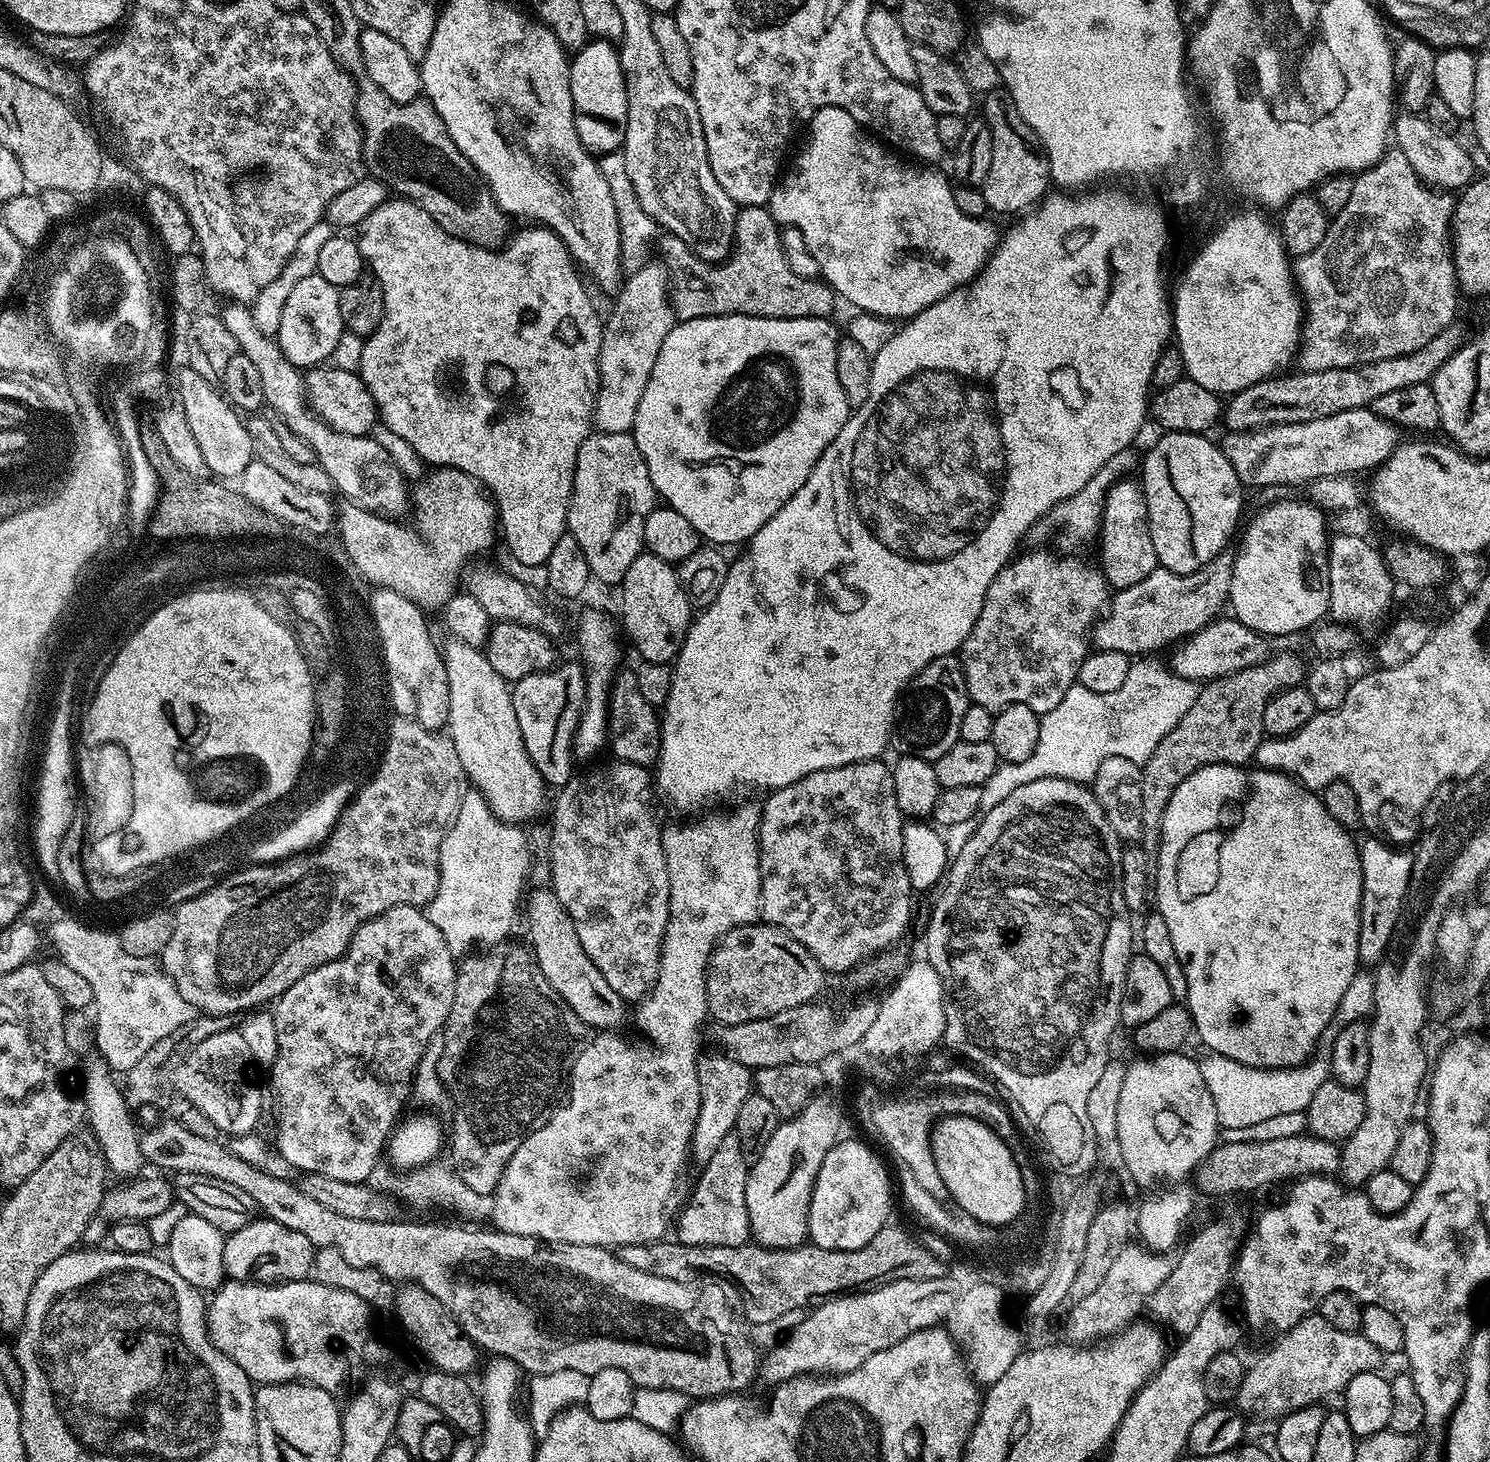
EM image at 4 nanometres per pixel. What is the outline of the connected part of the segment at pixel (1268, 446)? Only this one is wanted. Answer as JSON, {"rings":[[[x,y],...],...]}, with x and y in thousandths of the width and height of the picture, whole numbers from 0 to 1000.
{"rings":[[[920,278],[911,280],[901,280],[901,283],[893,283],[890,286],[885,286],[879,289],[870,290],[858,290],[855,292],[843,293],[841,295],[824,295],[820,306],[826,319],[828,319],[828,324],[831,324],[836,334],[840,334],[870,334],[877,332],[883,328],[894,325],[904,326],[905,324],[920,324],[930,317],[933,311],[941,303],[940,293],[932,287],[922,283]]]}

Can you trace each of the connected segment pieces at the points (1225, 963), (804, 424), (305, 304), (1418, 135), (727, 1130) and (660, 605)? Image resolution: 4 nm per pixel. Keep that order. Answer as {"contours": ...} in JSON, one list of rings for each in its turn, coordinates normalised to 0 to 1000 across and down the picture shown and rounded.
{"contours":[[[[811,523],[807,524],[803,528],[799,529],[795,534],[787,542],[785,550],[782,553],[779,565],[779,579],[777,586],[777,601],[777,611],[774,615],[775,623],[783,628],[783,633],[785,636],[785,642],[788,644],[788,650],[795,661],[796,666],[796,674],[797,675],[797,683],[796,689],[800,694],[800,702],[802,708],[805,708],[805,711],[809,718],[812,720],[817,720],[822,722],[823,724],[828,724],[828,726],[833,727],[835,730],[848,731],[865,731],[875,728],[879,723],[884,719],[886,713],[886,708],[890,705],[891,700],[898,689],[898,687],[901,683],[903,674],[906,674],[906,670],[909,669],[911,663],[913,661],[913,653],[911,653],[911,636],[913,635],[913,615],[914,614],[914,606],[917,603],[917,594],[913,587],[913,580],[907,575],[908,570],[904,566],[901,566],[895,560],[893,560],[893,554],[890,554],[888,547],[883,541],[879,540],[874,536],[869,534],[866,531],[862,531],[860,528],[852,528],[845,524],[832,524],[827,523]]],[[[472,216],[465,219],[456,219],[447,228],[444,239],[442,239],[442,246],[439,247],[439,253],[436,253],[436,261],[431,267],[431,275],[428,275],[428,283],[426,283],[424,299],[436,321],[436,330],[439,330],[441,340],[448,347],[455,349],[458,354],[461,354],[463,360],[476,373],[497,372],[505,369],[530,341],[544,327],[546,319],[552,311],[562,300],[565,291],[569,288],[570,280],[569,273],[562,261],[562,239],[565,227],[558,222],[556,218],[511,218],[511,216]]],[[[211,188],[203,190],[203,193],[197,196],[195,204],[192,204],[189,223],[187,223],[184,232],[196,249],[206,253],[217,250],[222,244],[224,237],[227,237],[227,231],[232,227],[228,211],[228,198],[221,196],[219,190]]],[[[944,75],[940,77],[940,79],[939,77],[935,81],[934,92],[936,94],[936,101],[939,101],[941,105],[944,105],[946,114],[949,114],[954,124],[966,130],[985,129],[989,122],[988,107],[979,98],[979,95],[962,89],[962,86],[960,86],[960,83],[956,82],[955,79]]],[[[473,719],[467,724],[469,763],[464,776],[463,791],[470,798],[475,796],[477,790],[485,784],[485,779],[493,774],[496,757],[498,756],[500,751],[505,748],[506,744],[506,736],[503,731],[498,729],[498,726],[495,726],[492,722],[489,722],[488,719],[483,719]]],[[[432,376],[423,390],[420,390],[419,397],[415,400],[416,405],[416,421],[419,423],[419,432],[423,440],[427,443],[429,451],[432,453],[442,453],[450,455],[462,433],[462,427],[466,423],[464,412],[458,404],[454,389],[442,382],[438,378]]]]}

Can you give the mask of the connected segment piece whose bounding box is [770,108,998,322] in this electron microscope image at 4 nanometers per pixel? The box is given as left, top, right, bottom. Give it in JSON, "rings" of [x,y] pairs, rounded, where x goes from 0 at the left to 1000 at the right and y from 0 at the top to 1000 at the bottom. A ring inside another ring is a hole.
{"rings":[[[552,74],[546,78],[546,81],[542,85],[542,99],[537,104],[537,107],[532,112],[532,116],[526,118],[525,122],[518,130],[517,144],[521,154],[531,155],[538,159],[543,172],[546,175],[546,179],[550,183],[550,188],[554,194],[556,194],[564,206],[570,205],[574,212],[578,214],[595,217],[599,220],[607,220],[615,216],[619,212],[627,209],[635,201],[648,196],[654,192],[656,187],[660,184],[661,181],[665,177],[666,173],[670,169],[668,156],[665,153],[665,150],[656,148],[649,148],[643,144],[640,139],[640,127],[631,118],[628,118],[626,114],[615,114],[614,111],[606,112],[605,107],[601,103],[597,103],[590,95],[586,94],[577,84],[568,75],[564,74]]]}

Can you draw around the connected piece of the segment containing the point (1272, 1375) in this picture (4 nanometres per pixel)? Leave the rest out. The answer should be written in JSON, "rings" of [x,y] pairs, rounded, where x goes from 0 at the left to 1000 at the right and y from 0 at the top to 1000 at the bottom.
{"rings":[[[885,899],[874,902],[865,911],[861,912],[857,917],[859,917],[852,925],[847,925],[835,939],[835,945],[830,953],[828,960],[836,969],[844,969],[846,971],[858,973],[868,964],[880,960],[886,960],[896,952],[897,954],[905,947],[906,943],[915,938],[921,938],[924,935],[923,932],[928,930],[927,925],[922,921],[919,921],[919,918],[917,918],[917,915],[912,911],[898,910]]]}

